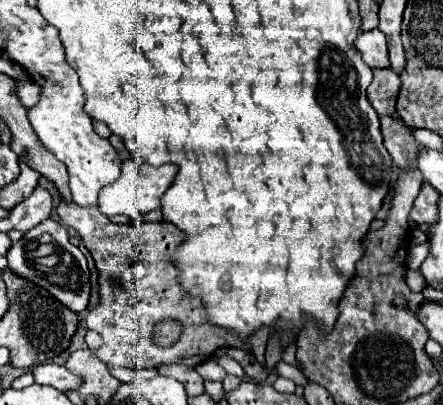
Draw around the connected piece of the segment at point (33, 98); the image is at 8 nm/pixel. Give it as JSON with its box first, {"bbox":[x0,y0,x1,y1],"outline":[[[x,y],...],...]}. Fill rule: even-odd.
{"bbox":[16,82,40,108],"outline":[[[16,82],[16,88],[18,88],[20,102],[26,108],[32,108],[40,102],[40,88],[34,82]]]}

